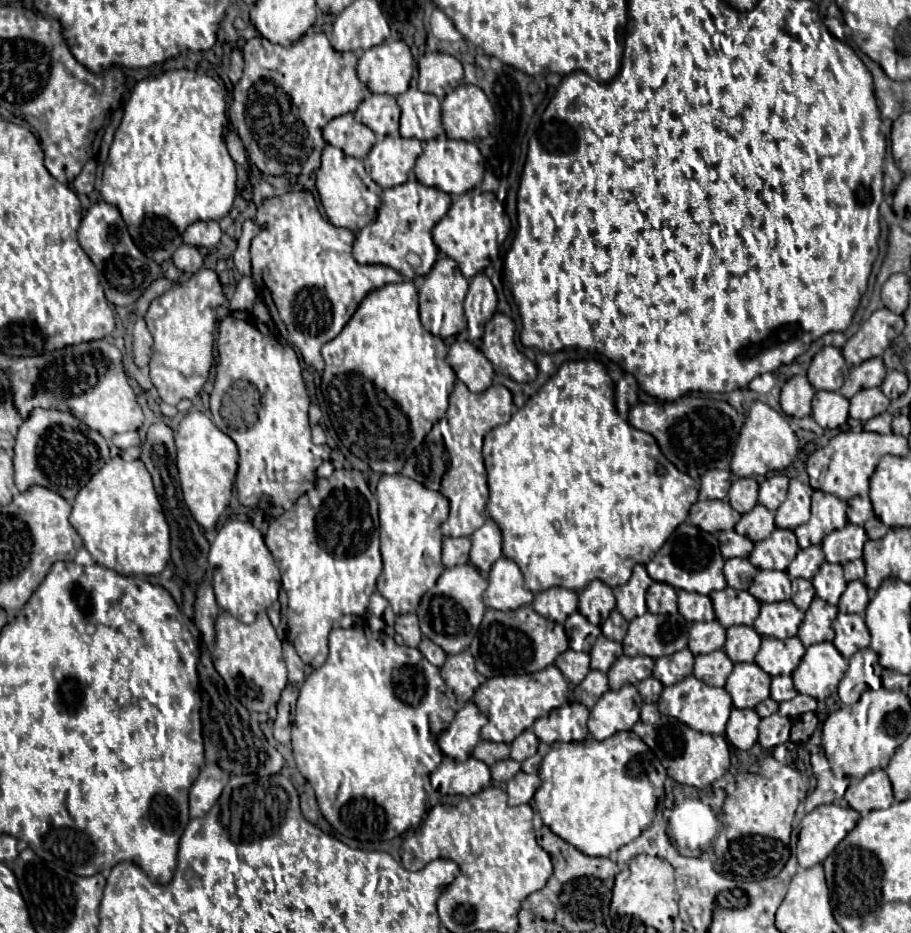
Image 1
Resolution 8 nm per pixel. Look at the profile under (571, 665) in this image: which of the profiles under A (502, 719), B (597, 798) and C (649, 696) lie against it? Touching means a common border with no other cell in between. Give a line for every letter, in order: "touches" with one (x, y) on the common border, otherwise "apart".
A: touches (562, 674)
B: apart
C: apart

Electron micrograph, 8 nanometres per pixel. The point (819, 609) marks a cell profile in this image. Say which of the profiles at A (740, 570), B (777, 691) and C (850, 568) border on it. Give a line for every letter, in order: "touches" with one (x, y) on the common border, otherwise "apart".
A: apart
B: apart
C: apart

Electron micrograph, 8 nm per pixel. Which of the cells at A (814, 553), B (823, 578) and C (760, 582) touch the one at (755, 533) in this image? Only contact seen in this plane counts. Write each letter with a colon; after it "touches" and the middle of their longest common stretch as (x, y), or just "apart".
A: apart
B: apart
C: apart

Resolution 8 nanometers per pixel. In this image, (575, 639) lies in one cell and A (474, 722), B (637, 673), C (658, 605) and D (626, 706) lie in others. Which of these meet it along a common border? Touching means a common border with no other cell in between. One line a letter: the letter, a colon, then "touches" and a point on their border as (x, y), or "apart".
A: apart
B: apart
C: apart
D: apart

